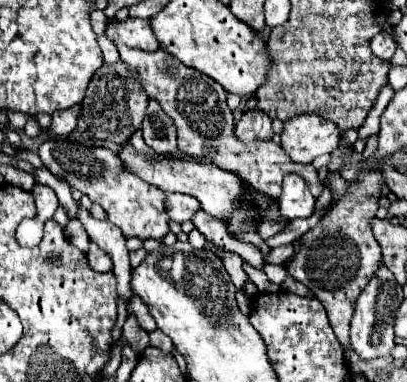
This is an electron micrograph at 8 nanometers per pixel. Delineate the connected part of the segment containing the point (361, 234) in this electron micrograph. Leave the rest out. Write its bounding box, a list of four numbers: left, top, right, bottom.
[288,169,384,347]

